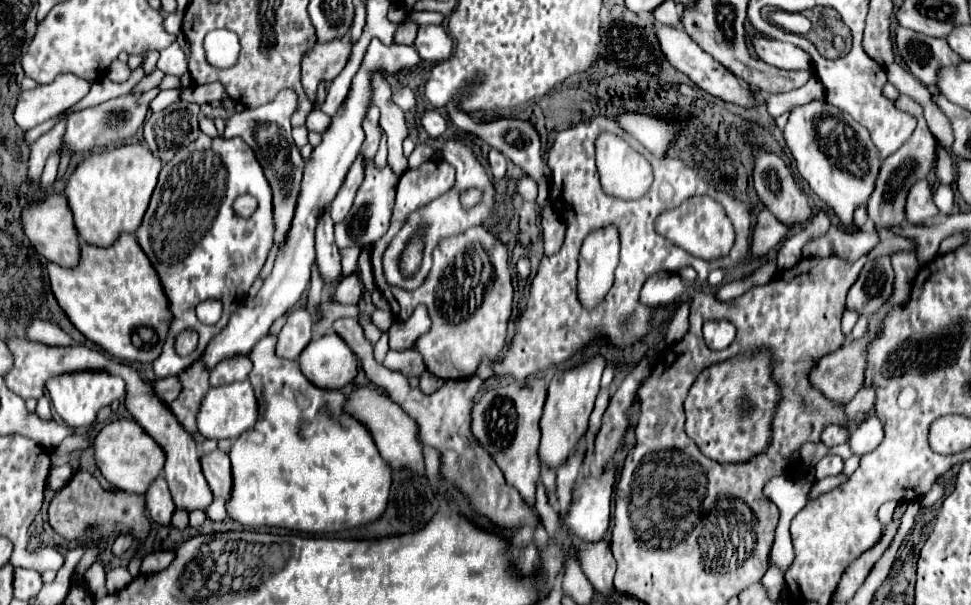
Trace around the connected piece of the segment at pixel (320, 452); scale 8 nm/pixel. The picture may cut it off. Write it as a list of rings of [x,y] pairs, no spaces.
[[[267,335],[253,347],[253,351],[249,355],[249,359],[253,361],[253,371],[249,374],[249,380],[254,389],[258,405],[261,405],[261,415],[259,415],[257,425],[253,429],[245,431],[233,443],[233,449],[229,453],[231,465],[233,465],[233,495],[227,503],[229,517],[233,517],[235,521],[239,521],[243,525],[249,525],[249,527],[285,527],[285,529],[293,529],[293,531],[301,531],[301,533],[337,533],[337,531],[347,531],[351,527],[359,527],[359,525],[367,525],[367,523],[377,521],[385,513],[387,503],[389,503],[389,491],[391,491],[391,483],[393,483],[391,467],[381,459],[381,455],[377,451],[377,445],[373,443],[373,437],[369,435],[369,429],[361,421],[357,421],[355,417],[343,413],[341,403],[331,407],[325,401],[325,397],[335,397],[335,395],[341,397],[341,393],[325,391],[325,389],[319,389],[313,383],[309,383],[303,377],[303,373],[299,371],[297,363],[281,359],[281,357],[275,355],[275,343],[277,343],[277,337]]]

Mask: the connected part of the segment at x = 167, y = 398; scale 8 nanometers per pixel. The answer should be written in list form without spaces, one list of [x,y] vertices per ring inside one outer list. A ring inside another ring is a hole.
[[[165,377],[165,379],[161,379],[159,383],[155,383],[155,389],[157,389],[159,397],[161,397],[165,403],[171,403],[171,401],[179,395],[181,383],[179,383],[177,377]]]

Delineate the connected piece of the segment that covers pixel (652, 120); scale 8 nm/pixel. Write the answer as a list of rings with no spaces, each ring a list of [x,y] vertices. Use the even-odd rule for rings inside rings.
[[[625,113],[625,115],[619,115],[617,121],[627,133],[639,139],[657,157],[667,153],[669,143],[673,141],[673,135],[675,135],[675,123],[659,119],[655,115]]]

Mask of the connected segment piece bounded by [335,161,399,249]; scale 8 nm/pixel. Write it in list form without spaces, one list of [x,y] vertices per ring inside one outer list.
[[[367,161],[364,180],[356,193],[349,215],[345,217],[345,221],[335,223],[335,243],[339,249],[363,243],[375,243],[389,229],[397,179],[399,177],[393,171],[389,171],[389,165],[385,169],[375,169],[373,161]]]

